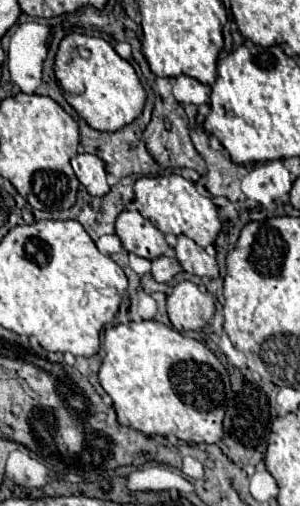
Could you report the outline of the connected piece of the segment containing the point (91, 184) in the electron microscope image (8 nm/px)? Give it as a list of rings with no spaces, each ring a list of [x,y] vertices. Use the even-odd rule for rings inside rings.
[[[79,153],[77,157],[71,159],[71,165],[75,169],[75,175],[77,179],[83,183],[83,187],[95,195],[95,197],[101,197],[109,191],[109,185],[107,185],[107,171],[105,171],[105,165],[103,161],[97,157],[97,155],[89,155],[89,153]]]

